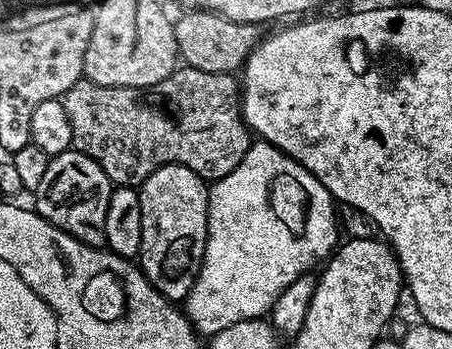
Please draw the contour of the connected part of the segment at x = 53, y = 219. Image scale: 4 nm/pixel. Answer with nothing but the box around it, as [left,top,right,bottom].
[33,147,112,247]

